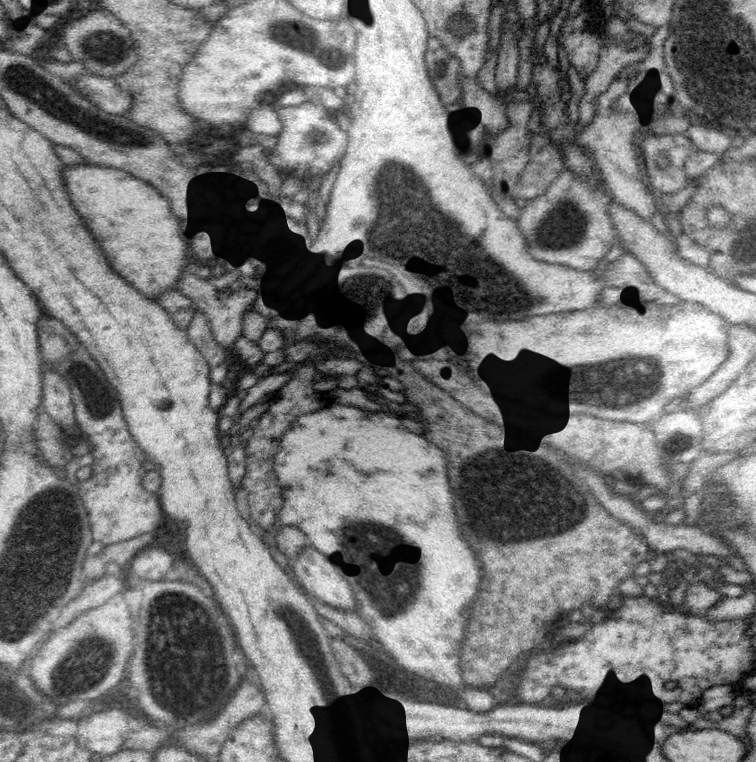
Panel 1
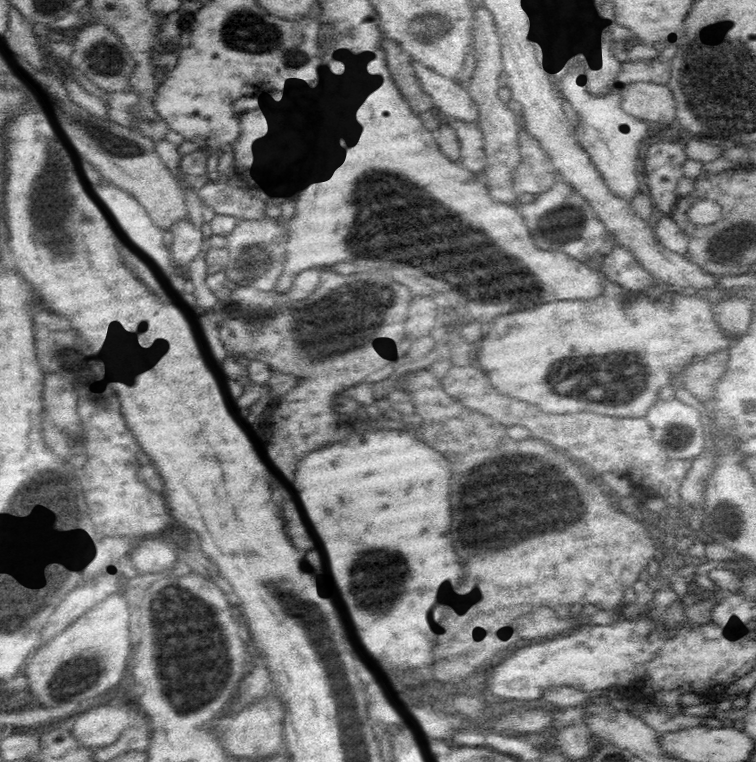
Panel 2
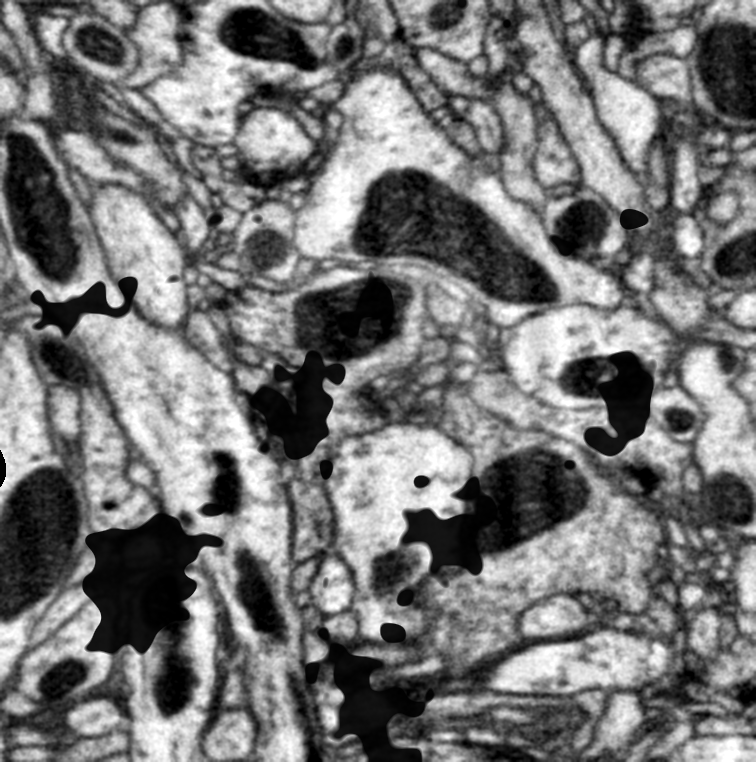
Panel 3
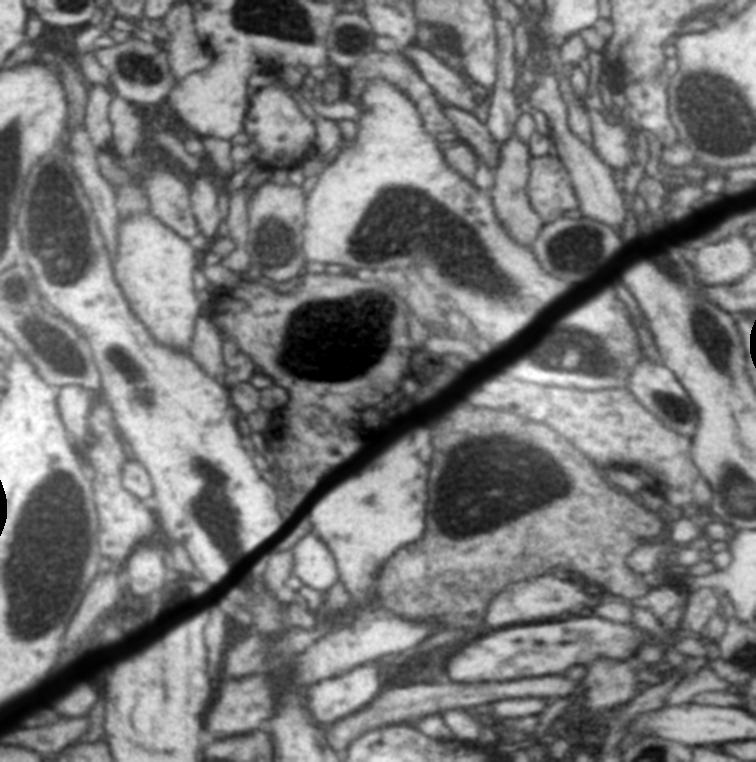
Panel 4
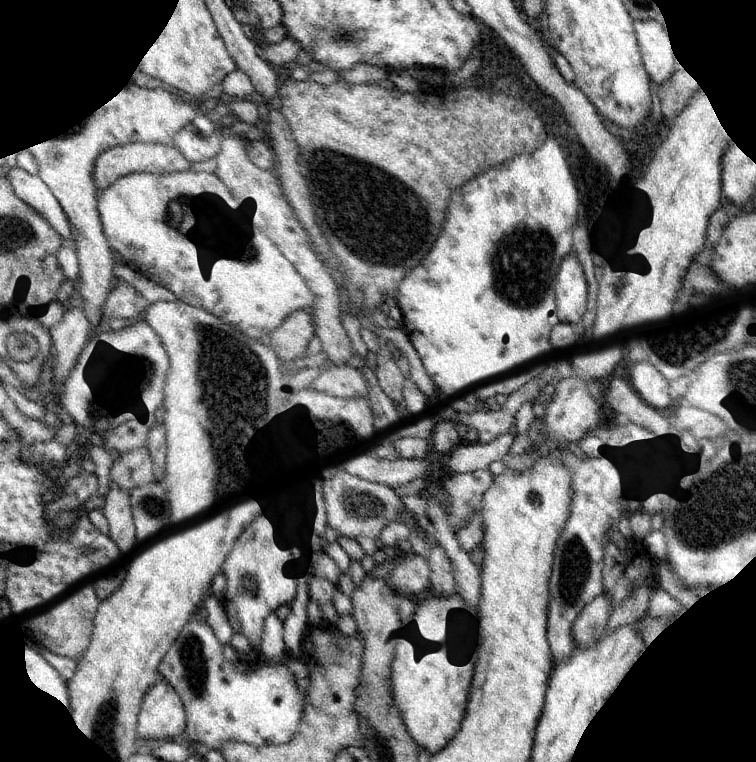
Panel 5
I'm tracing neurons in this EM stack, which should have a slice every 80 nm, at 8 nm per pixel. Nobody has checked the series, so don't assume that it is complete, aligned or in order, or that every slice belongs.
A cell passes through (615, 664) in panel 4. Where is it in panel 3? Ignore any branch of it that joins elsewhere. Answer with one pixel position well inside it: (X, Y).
(625, 714)

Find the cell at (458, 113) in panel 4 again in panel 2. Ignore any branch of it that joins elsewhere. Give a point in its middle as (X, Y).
(471, 141)

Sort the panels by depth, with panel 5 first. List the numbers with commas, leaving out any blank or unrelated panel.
5, 1, 2, 3, 4

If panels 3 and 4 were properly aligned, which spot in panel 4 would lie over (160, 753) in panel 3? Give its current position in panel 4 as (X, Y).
(145, 735)

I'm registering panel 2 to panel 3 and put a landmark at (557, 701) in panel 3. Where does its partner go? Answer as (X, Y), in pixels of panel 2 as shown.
(533, 700)

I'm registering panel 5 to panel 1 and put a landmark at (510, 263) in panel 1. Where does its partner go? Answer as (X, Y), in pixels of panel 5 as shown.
(187, 370)

